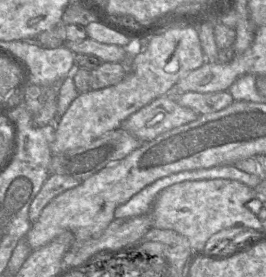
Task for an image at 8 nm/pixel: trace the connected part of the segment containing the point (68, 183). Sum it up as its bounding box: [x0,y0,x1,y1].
[28,174,82,224]

